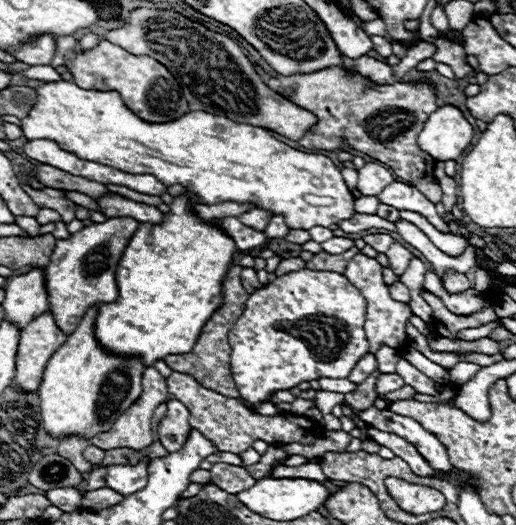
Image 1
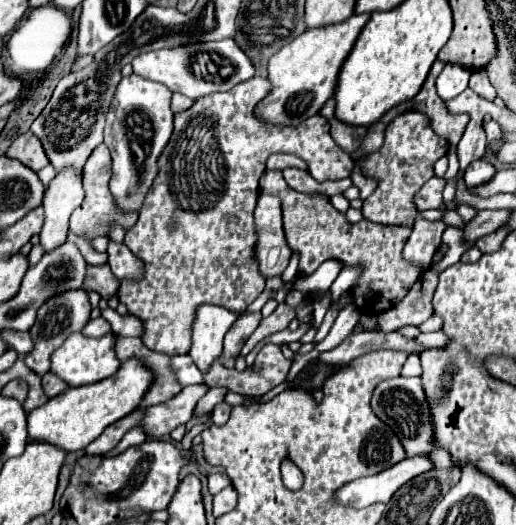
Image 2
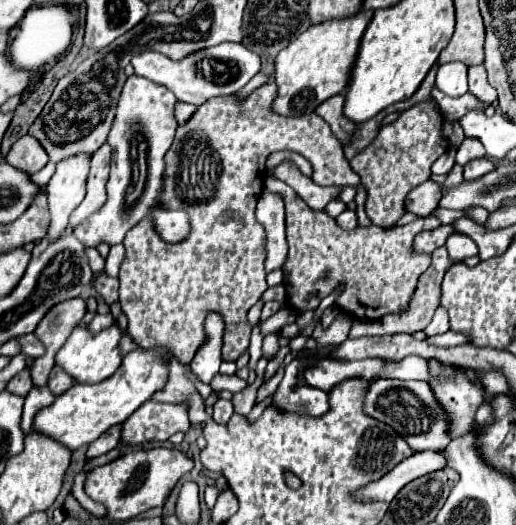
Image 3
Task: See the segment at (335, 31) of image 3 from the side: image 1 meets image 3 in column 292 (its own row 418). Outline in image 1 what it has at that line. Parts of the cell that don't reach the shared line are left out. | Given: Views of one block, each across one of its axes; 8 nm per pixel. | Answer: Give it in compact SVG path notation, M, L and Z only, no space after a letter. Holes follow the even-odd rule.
M90 308L78 328L68 336L52 360L48 360L38 396L42 426L52 438L82 436L92 440L100 432L108 432L116 418L130 408L142 392L142 360L106 354L94 338L94 320L98 308Z

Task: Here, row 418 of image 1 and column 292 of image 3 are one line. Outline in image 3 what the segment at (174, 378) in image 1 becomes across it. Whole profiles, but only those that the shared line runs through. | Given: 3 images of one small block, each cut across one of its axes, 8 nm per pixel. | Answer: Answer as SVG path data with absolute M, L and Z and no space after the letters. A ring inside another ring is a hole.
M266 176L264 188L280 192L286 202L288 260L284 264L284 274L288 276L288 282L284 288L288 308L296 310L296 314L316 310L316 304L320 304L320 300L332 294L338 286L342 286L342 292L336 298L336 306L354 318L380 320L386 314L400 314L408 308L418 278L432 262L430 254L414 252L414 236L442 226L434 212L398 228L384 230L380 226L358 226L354 230L342 230L324 210L310 210L306 202L288 188L288 184Z

